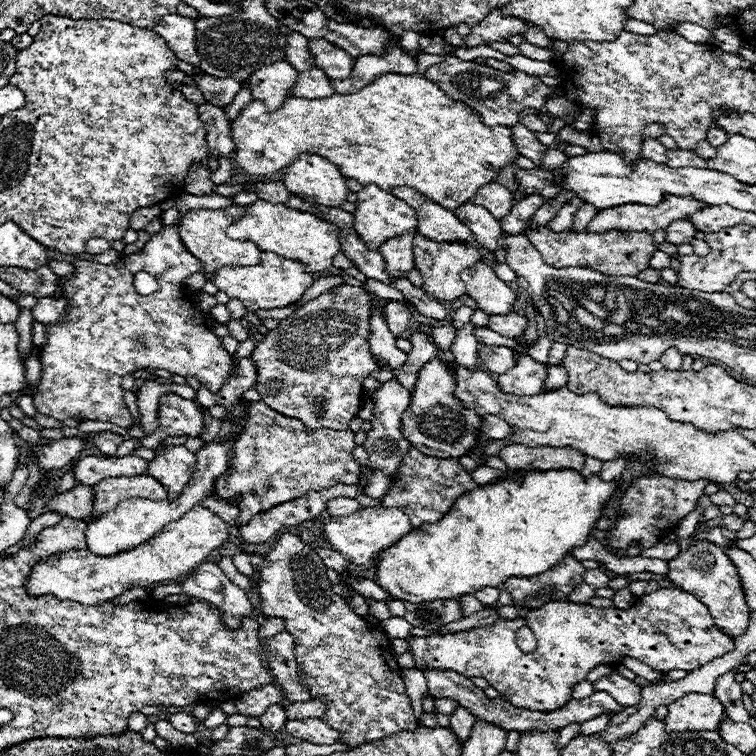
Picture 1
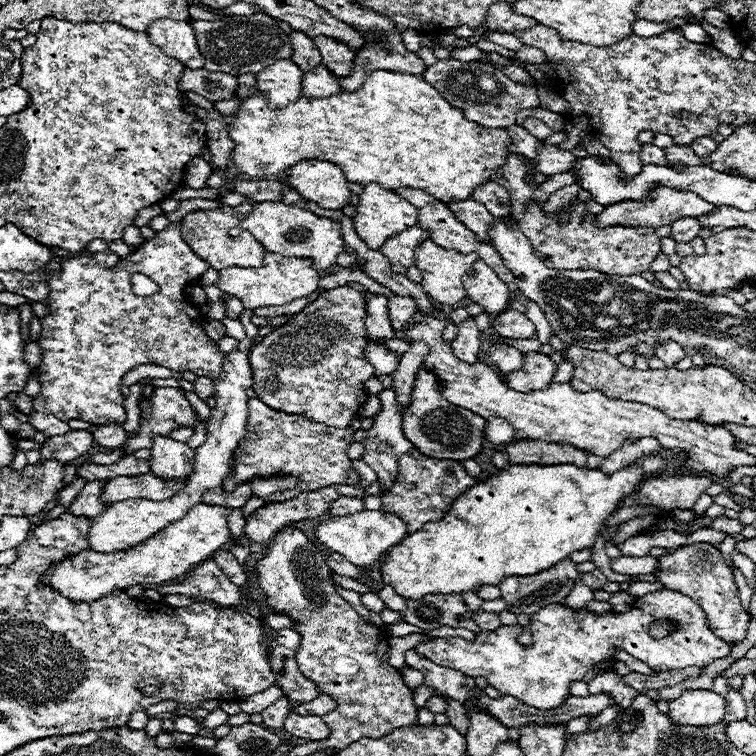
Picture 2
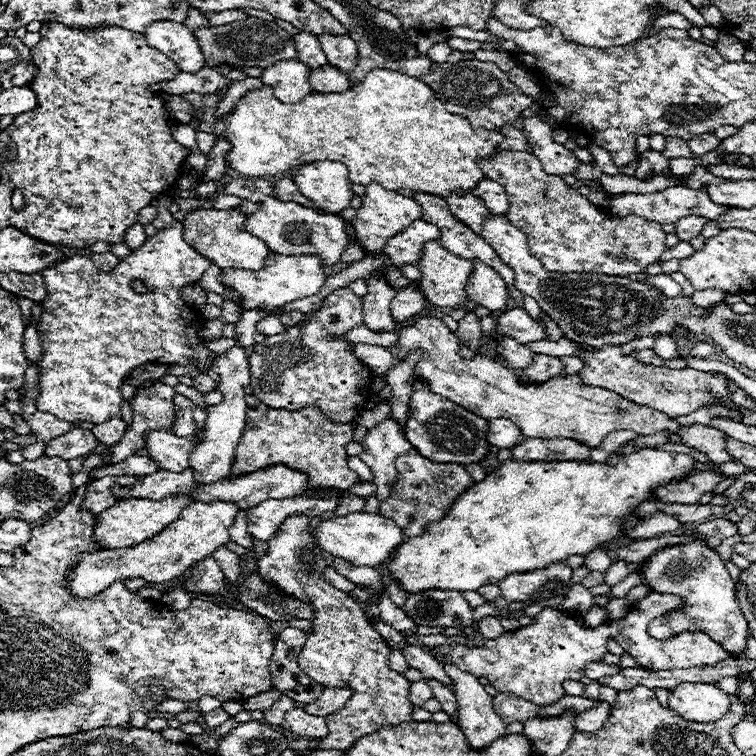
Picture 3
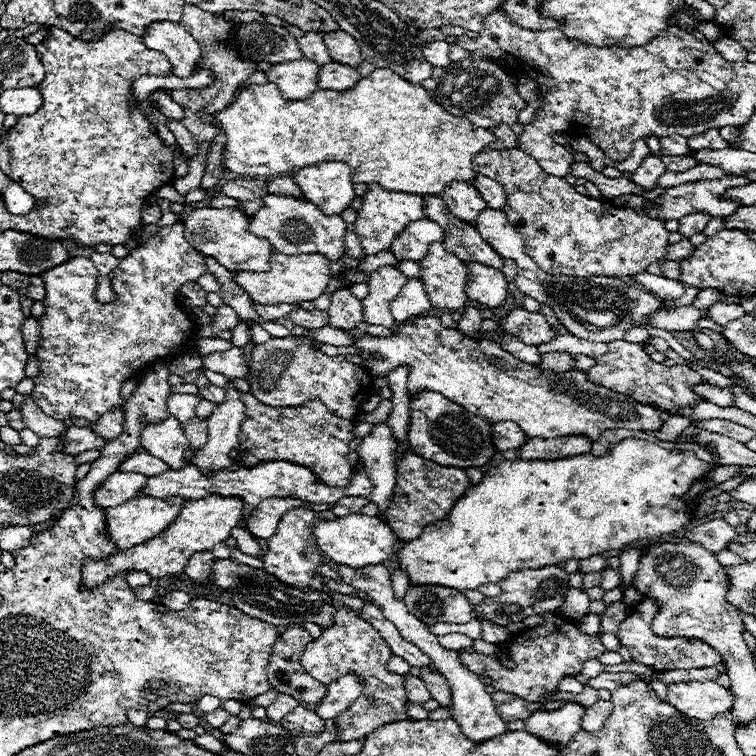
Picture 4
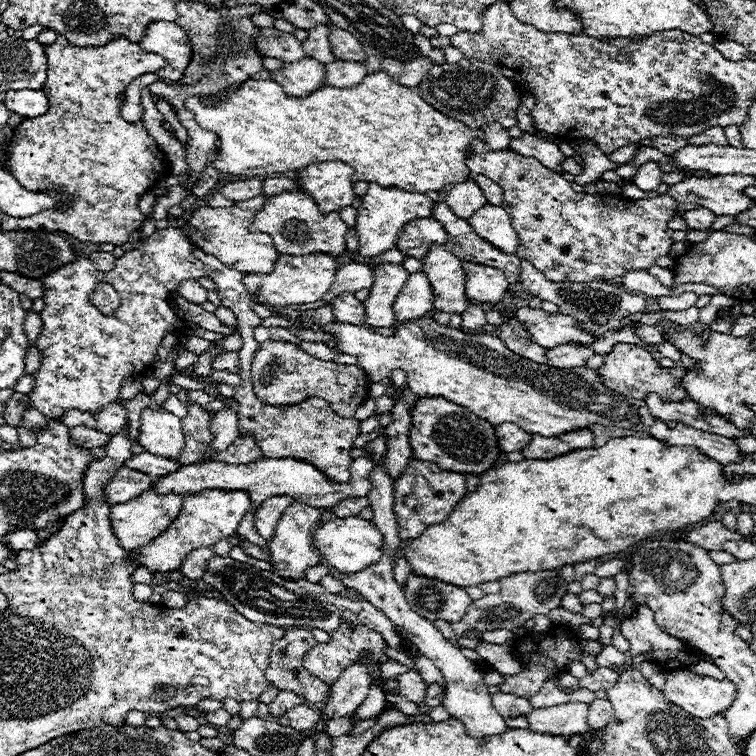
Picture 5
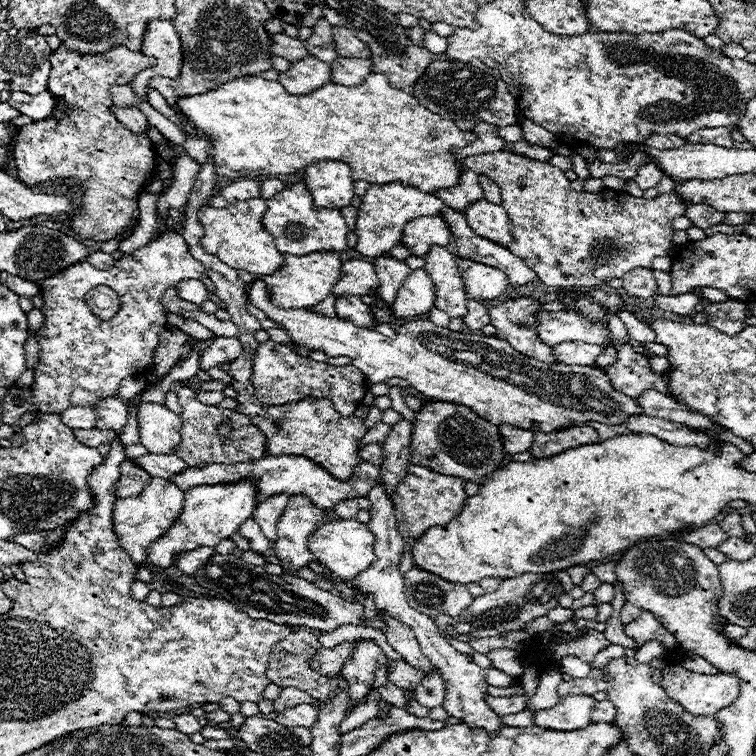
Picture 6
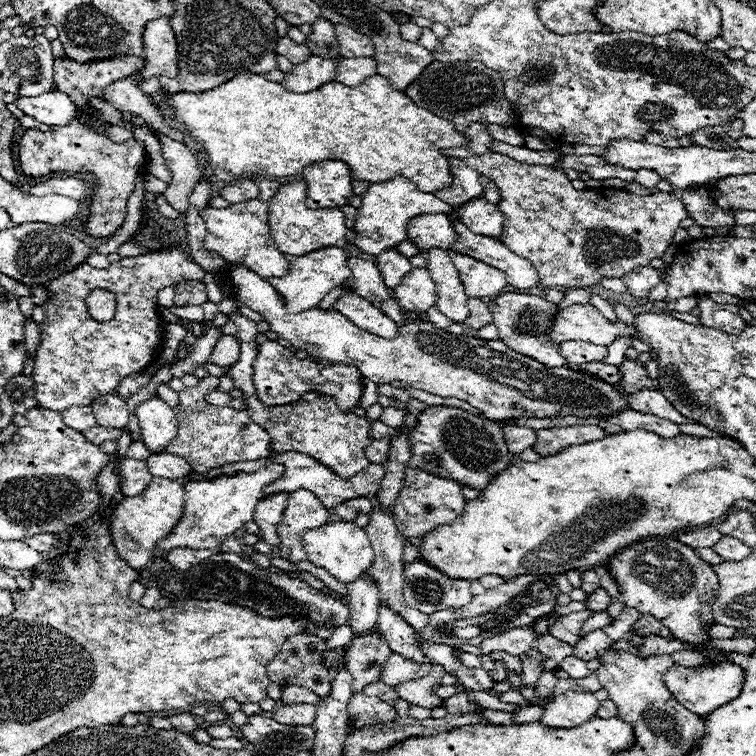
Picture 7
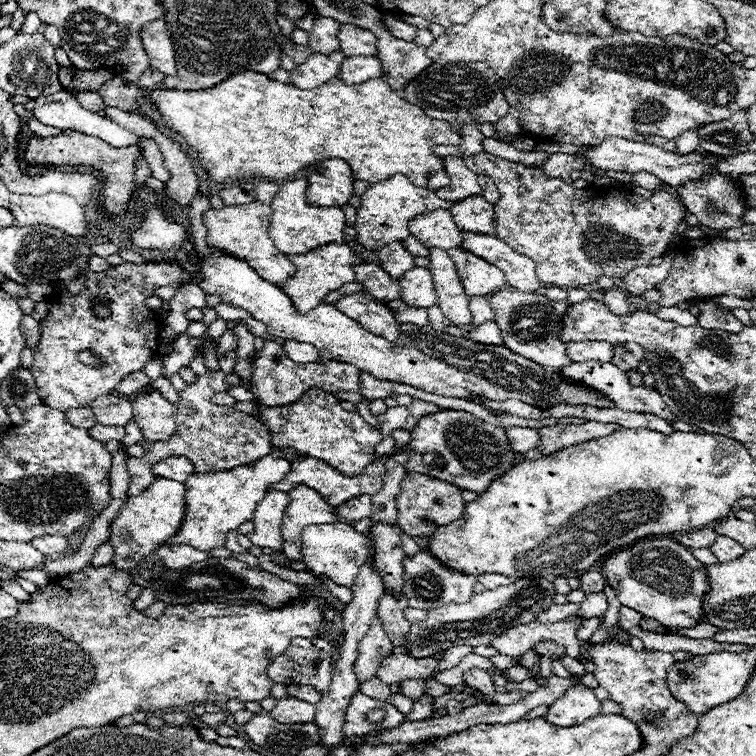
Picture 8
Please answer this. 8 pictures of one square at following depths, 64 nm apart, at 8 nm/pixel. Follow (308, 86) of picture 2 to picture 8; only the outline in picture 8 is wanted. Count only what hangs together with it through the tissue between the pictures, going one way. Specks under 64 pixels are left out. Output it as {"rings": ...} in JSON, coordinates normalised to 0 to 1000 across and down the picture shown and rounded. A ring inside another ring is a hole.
{"rings":[[[458,77],[450,87],[447,103],[460,111],[476,111],[489,103],[508,101],[503,93],[503,79],[495,77]]]}

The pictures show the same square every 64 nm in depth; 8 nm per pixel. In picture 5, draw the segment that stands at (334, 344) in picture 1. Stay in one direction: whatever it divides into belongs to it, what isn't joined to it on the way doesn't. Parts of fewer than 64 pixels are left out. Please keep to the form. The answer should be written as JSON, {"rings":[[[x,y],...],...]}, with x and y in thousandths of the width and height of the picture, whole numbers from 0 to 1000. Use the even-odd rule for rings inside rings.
{"rings":[[[452,386],[439,397],[442,423],[444,426],[460,426],[460,429],[481,429],[484,413],[481,402],[463,386]],[[354,450],[344,455],[333,479],[333,511],[344,532],[357,537],[386,537],[397,534],[405,526],[421,524],[437,534],[437,540],[452,553],[468,553],[474,537],[487,526],[489,503],[474,484],[426,479],[399,460],[384,452]]]}

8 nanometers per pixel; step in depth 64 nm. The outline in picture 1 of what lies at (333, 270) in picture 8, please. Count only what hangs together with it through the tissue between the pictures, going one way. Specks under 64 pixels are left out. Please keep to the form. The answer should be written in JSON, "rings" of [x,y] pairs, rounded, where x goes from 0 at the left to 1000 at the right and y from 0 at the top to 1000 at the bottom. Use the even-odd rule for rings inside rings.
{"rings":[[[347,333],[341,352],[296,352],[283,360],[283,376],[291,386],[299,386],[304,394],[317,397],[328,413],[373,407],[389,397],[394,397],[402,384],[415,373],[413,362],[402,357],[399,347],[376,341],[362,333]]]}

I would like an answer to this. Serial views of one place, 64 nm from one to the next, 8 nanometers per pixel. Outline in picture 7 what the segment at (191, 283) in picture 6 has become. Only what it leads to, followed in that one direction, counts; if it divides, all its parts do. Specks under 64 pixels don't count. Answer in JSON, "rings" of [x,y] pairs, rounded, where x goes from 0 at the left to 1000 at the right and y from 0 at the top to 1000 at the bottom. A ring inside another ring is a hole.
{"rings":[[[259,370],[238,373],[230,378],[230,384],[233,384],[233,394],[230,394],[233,405],[265,405],[275,397],[270,373],[259,373]]]}

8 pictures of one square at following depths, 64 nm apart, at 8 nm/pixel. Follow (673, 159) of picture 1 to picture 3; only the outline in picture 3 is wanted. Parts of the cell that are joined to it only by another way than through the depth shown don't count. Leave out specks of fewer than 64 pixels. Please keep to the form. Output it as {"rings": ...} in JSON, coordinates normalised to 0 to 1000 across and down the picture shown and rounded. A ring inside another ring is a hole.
{"rings":[[[881,183],[881,196],[876,201],[884,212],[886,209],[918,209],[915,198],[902,183]]]}

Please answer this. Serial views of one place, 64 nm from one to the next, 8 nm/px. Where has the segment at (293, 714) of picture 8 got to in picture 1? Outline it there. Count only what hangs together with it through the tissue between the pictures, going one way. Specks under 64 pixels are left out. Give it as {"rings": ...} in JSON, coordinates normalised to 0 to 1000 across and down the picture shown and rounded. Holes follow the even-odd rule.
{"rings":[[[405,950],[405,952],[378,952],[376,963],[397,976],[407,979],[413,984],[442,984],[447,981],[447,966],[439,966],[434,958],[429,958],[423,950]]]}

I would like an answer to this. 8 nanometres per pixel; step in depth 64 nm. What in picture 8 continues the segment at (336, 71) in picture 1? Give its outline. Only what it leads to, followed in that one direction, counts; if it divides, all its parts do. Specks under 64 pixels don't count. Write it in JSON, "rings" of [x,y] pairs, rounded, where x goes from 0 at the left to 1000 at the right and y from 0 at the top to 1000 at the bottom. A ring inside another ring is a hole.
{"rings":[[[450,32],[447,53],[450,53],[450,69],[455,74],[495,74],[497,71],[497,48],[474,34]]]}

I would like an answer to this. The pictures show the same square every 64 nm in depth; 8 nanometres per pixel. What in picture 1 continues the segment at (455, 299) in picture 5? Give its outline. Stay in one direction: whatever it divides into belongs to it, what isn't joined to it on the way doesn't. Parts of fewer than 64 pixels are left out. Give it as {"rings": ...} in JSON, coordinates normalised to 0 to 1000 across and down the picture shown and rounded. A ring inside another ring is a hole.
{"rings":[[[556,310],[548,315],[548,352],[561,370],[561,384],[579,397],[601,397],[614,389],[608,360],[619,352],[627,352],[632,344],[638,344],[638,339],[627,325],[616,325],[611,320],[574,320]]]}

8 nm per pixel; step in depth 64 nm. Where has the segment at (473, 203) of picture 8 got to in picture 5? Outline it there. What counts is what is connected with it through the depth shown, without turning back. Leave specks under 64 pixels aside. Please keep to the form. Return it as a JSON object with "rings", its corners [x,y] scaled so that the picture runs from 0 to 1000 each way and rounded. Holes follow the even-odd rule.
{"rings":[[[643,270],[630,278],[630,283],[619,288],[619,294],[624,294],[624,302],[630,304],[630,310],[635,310],[635,315],[651,320],[651,325],[661,325],[661,331],[672,331],[672,336],[683,336],[688,317],[667,275]]]}

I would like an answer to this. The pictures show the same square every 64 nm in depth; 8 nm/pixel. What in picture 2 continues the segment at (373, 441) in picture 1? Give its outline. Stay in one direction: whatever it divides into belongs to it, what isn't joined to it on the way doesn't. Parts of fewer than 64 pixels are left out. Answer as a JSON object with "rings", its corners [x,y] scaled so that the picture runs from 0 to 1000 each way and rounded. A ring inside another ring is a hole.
{"rings":[[[511,513],[511,516],[505,516],[505,519],[500,519],[497,521],[500,526],[503,526],[503,534],[505,534],[505,540],[503,540],[503,545],[495,550],[495,563],[489,566],[489,569],[484,569],[484,579],[481,579],[481,585],[479,585],[479,590],[481,590],[481,611],[500,627],[500,635],[505,638],[505,646],[508,646],[508,651],[521,640],[521,635],[524,635],[524,624],[526,624],[526,608],[529,608],[529,601],[537,601],[542,593],[545,593],[545,587],[537,582],[537,577],[534,577],[534,571],[532,571],[532,537],[526,534],[526,529],[524,529],[524,519],[521,519],[521,513]]]}

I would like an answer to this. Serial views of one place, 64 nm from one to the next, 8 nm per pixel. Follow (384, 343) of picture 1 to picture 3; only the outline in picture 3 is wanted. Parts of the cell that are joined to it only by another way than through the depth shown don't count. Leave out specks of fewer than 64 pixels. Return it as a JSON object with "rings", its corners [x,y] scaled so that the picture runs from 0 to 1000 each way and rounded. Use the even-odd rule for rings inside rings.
{"rings":[[[508,365],[487,368],[487,386],[479,392],[481,399],[481,429],[489,439],[524,439],[524,429],[516,418],[516,397],[524,384],[511,376]]]}

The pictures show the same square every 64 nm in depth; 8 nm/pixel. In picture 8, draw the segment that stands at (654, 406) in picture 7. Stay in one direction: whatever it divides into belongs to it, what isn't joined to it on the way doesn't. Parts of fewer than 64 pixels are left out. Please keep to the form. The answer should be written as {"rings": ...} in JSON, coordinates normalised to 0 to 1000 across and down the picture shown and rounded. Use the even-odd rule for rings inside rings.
{"rings":[[[778,476],[778,479],[759,479],[757,484],[746,484],[741,487],[741,492],[759,503],[759,505],[772,505],[783,513],[788,513],[791,519],[802,521],[812,534],[815,540],[820,542],[847,542],[849,548],[868,548],[870,553],[878,553],[878,556],[886,556],[886,558],[894,558],[897,553],[884,542],[884,537],[878,534],[876,524],[862,516],[862,513],[852,513],[852,511],[833,511],[831,505],[831,497],[825,489],[820,489],[817,484],[807,481],[807,479],[788,479],[788,476]]]}

